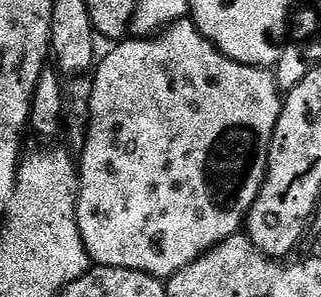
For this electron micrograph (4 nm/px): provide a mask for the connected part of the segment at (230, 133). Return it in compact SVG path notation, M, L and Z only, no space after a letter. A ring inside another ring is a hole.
M186 18L169 25L164 32L148 38L126 38L117 42L107 58L96 65L92 73L93 93L89 133L86 134L85 149L79 154L79 191L77 193L77 221L83 246L94 265L106 268L126 268L151 274L168 281L183 266L191 266L203 254L219 246L227 238L238 235L246 227L251 206L265 181L269 169L269 151L279 122L283 93L277 86L276 75L263 68L252 68L235 62L222 54L205 35Z

